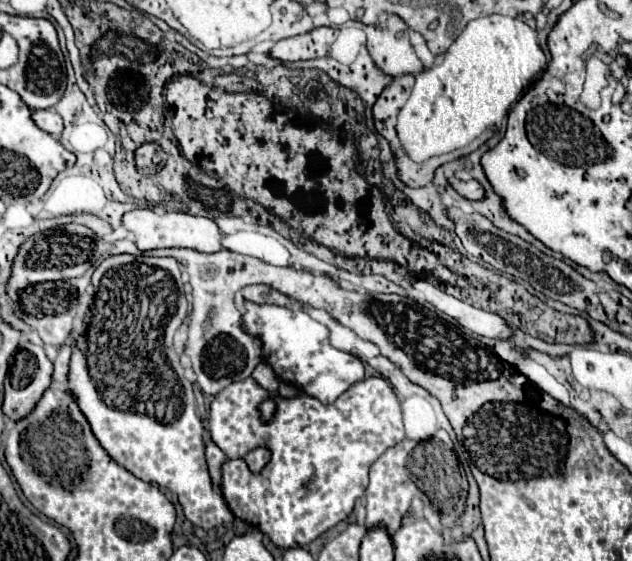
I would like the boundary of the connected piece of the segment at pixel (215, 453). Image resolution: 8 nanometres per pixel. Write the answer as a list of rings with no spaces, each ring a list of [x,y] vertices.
[[[207,441],[205,457],[207,457],[207,463],[209,463],[211,477],[213,477],[213,489],[219,491],[221,489],[221,465],[225,461],[225,455],[223,455],[223,451],[217,445],[213,445],[211,441]]]

